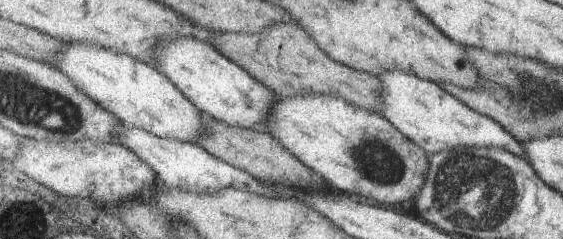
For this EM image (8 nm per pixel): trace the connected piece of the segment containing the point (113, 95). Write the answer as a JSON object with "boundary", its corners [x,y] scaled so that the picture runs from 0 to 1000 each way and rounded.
{"boundary":[[[146,176],[124,180],[124,201],[107,226],[103,259],[107,301],[124,318],[139,368],[167,402],[181,452],[202,469],[222,527],[337,598],[350,594],[368,548],[362,477],[275,272],[208,209]]]}

